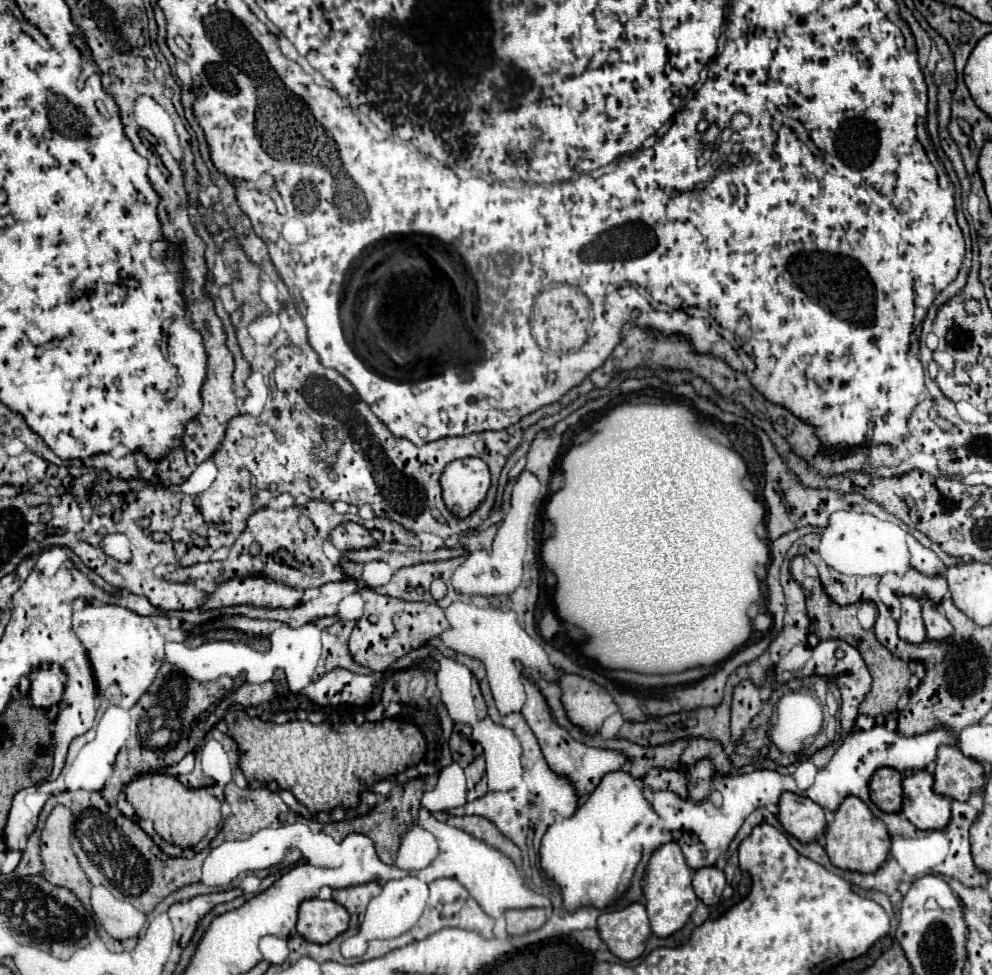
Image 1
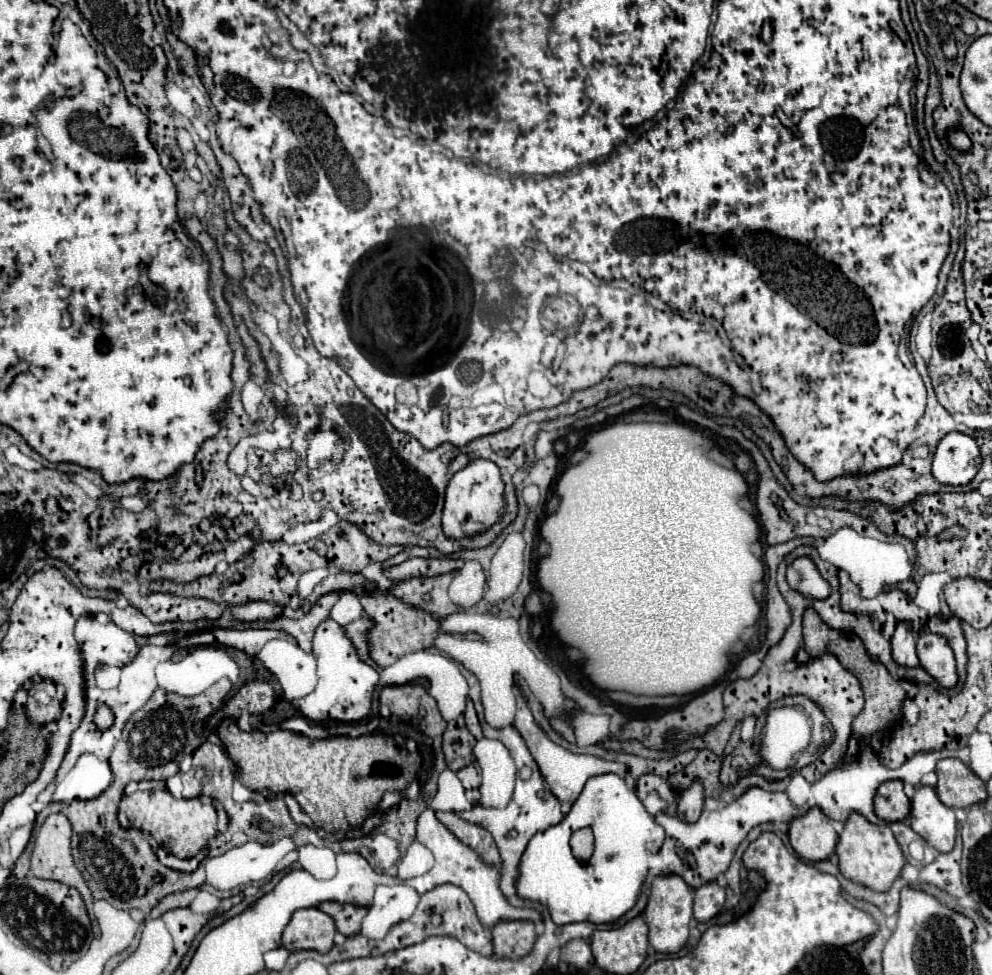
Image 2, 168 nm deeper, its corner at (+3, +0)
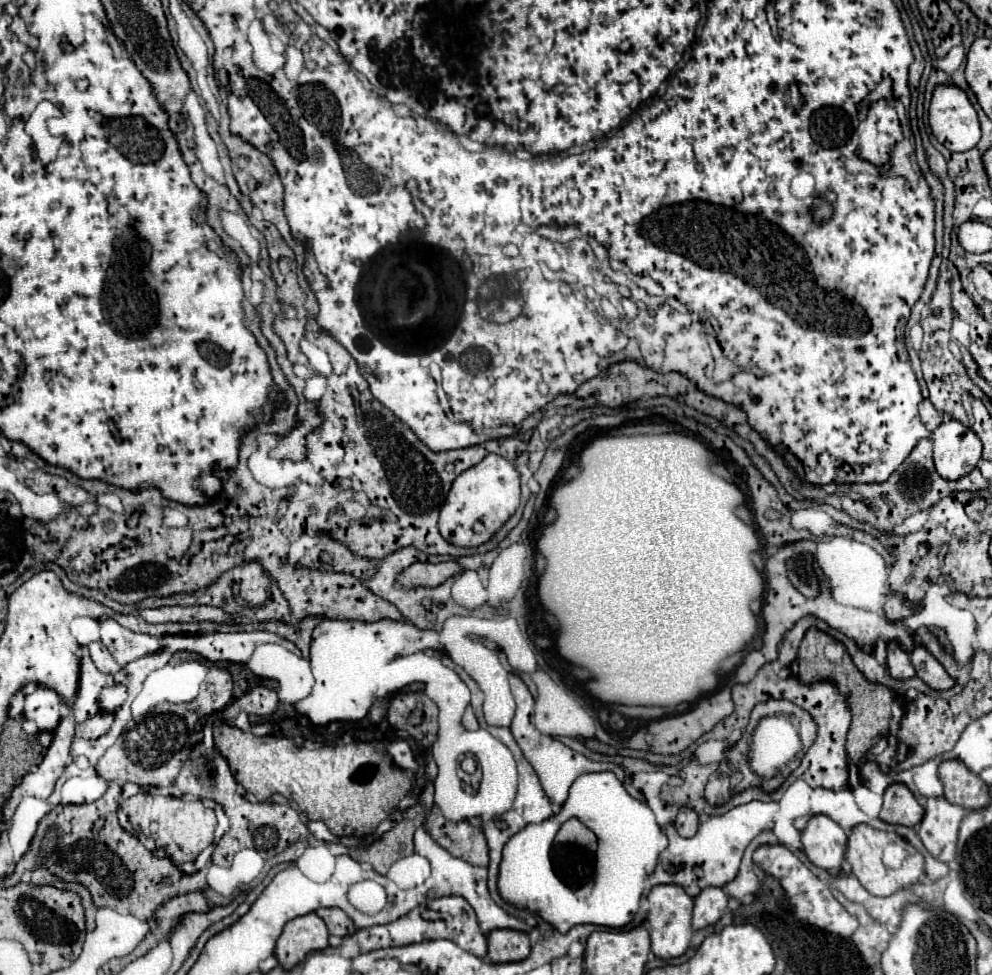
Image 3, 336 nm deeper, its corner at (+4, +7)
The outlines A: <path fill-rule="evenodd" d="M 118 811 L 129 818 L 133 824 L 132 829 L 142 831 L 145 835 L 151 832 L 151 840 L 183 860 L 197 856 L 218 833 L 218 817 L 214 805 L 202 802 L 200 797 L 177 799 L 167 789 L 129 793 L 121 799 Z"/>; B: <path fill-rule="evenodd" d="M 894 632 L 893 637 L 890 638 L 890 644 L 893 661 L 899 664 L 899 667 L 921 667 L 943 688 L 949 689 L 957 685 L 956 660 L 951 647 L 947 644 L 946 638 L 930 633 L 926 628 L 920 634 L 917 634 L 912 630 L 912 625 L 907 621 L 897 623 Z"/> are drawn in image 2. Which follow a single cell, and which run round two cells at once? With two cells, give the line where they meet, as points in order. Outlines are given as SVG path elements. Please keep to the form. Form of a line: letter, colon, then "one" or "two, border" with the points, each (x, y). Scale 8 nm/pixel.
A: one
B: two, border (918, 634), (915, 641), (915, 651), (920, 666)

